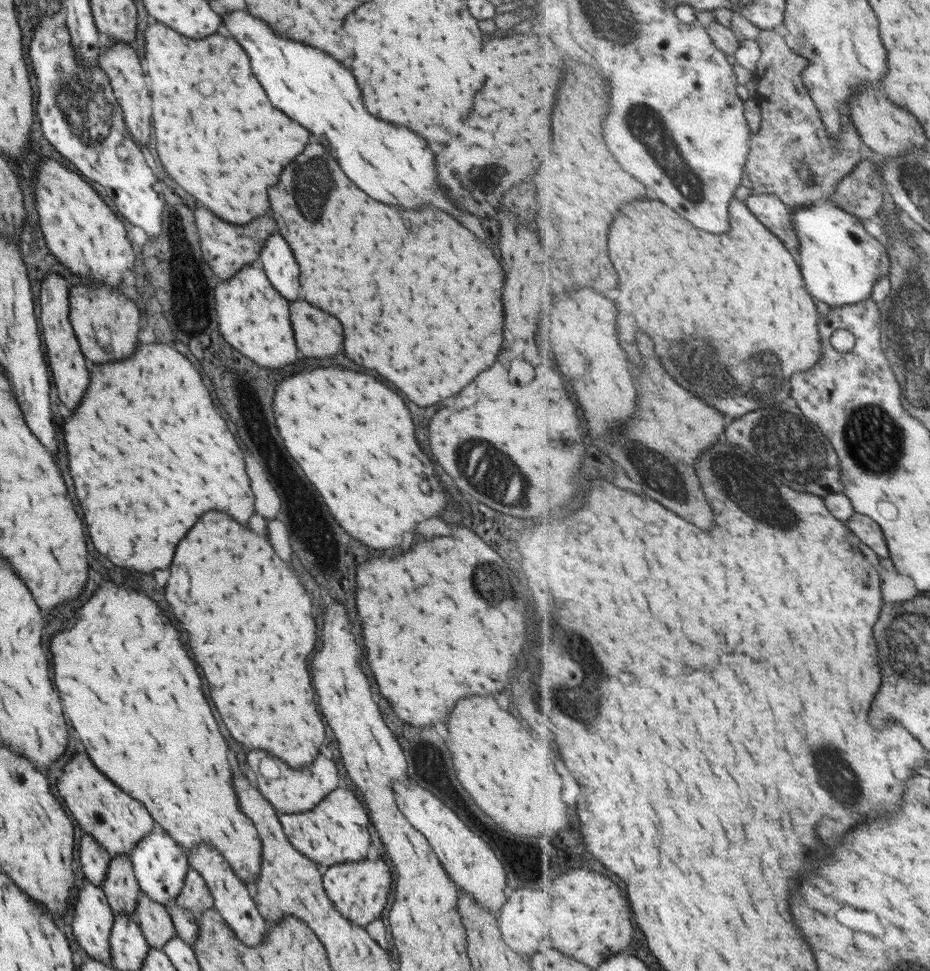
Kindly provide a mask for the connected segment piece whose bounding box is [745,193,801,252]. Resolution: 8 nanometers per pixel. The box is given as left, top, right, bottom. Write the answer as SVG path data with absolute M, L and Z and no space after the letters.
M751 194L745 202L757 218L767 225L789 250L800 251L800 236L794 227L793 211L781 200L781 197L774 194Z

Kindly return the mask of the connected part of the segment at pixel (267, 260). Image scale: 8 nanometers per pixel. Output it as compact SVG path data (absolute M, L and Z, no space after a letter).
M273 234L265 240L259 249L257 265L263 269L271 286L284 299L291 302L297 298L297 264L287 242L279 234Z

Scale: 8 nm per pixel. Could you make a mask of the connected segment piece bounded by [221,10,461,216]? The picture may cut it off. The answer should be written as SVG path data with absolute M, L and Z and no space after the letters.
M245 10L229 11L221 19L225 30L245 50L251 70L273 108L307 128L335 158L345 176L367 196L413 210L419 204L433 204L447 214L455 212L461 216L435 186L433 152L407 128L391 126L389 122L369 116L363 110L359 88L347 68L317 48L275 36L267 24L251 18Z

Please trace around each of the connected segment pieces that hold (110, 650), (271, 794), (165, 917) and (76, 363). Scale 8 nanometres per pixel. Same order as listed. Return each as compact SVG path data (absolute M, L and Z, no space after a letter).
M103 582L95 592L93 592L93 596L75 612L75 626L71 626L69 630L63 630L63 632L59 632L59 634L55 634L53 638L51 638L51 644L49 644L49 650L51 650L51 666L53 666L53 678L55 678L55 688L58 692L60 702L63 704L63 716L69 720L69 724L71 724L71 728L75 730L75 734L77 734L77 738L79 738L79 742L81 742L81 746L85 748L85 752L87 752L87 756L89 756L89 760L93 762L93 766L101 772L103 776L106 776L115 786L118 786L127 796L134 798L135 800L139 800L139 803L143 805L145 810L150 814L150 817L155 822L155 824L159 825L173 840L185 850L187 855L187 851L192 850L194 846L197 846L199 842L205 842L205 844L211 844L223 858L225 858L225 862L231 866L231 870L233 870L233 874L243 883L243 884L251 884L251 882L255 882L257 880L257 874L259 874L259 856L261 856L261 842L259 842L260 838L257 838L257 832L255 832L255 828L253 828L253 824L251 824L251 820L237 808L237 798L235 798L235 792L233 792L233 786L231 786L231 772L229 772L229 764L227 764L227 746L225 746L225 742L223 742L223 738L221 738L221 734L219 734L219 730L217 730L217 724L215 724L215 720L213 720L213 716L211 716L211 710L209 710L209 706L207 706L207 700L205 700L205 696L203 696L203 692L201 692L201 678L199 678L199 674L197 674L197 670L195 670L195 664L191 662L191 658L187 656L187 652L185 652L185 648L181 646L181 642L179 642L179 636L177 636L177 630L169 624L169 620L161 614L161 610L157 608L157 604L155 602L151 602L145 594L137 594L137 592L133 592L133 590L121 590L121 588L117 588L113 582Z
M249 752L247 764L249 764L251 772L257 774L257 776L253 776L257 790L261 792L261 796L269 802L277 814L295 814L311 810L329 792L341 785L335 764L327 758L323 758L321 754L313 760L313 764L309 764L301 770L289 770L281 760L269 756L267 752Z
M142 892L131 917L140 928L145 942L153 948L162 949L165 942L176 934L173 921L166 908L162 904L153 902Z
M49 274L40 285L39 293L39 322L41 322L41 336L45 342L47 350L47 366L51 370L51 382L57 390L59 400L67 410L73 410L81 396L83 390L87 388L87 368L85 368L85 358L80 351L79 343L75 338L73 329L68 319L68 289L65 279L55 274Z

